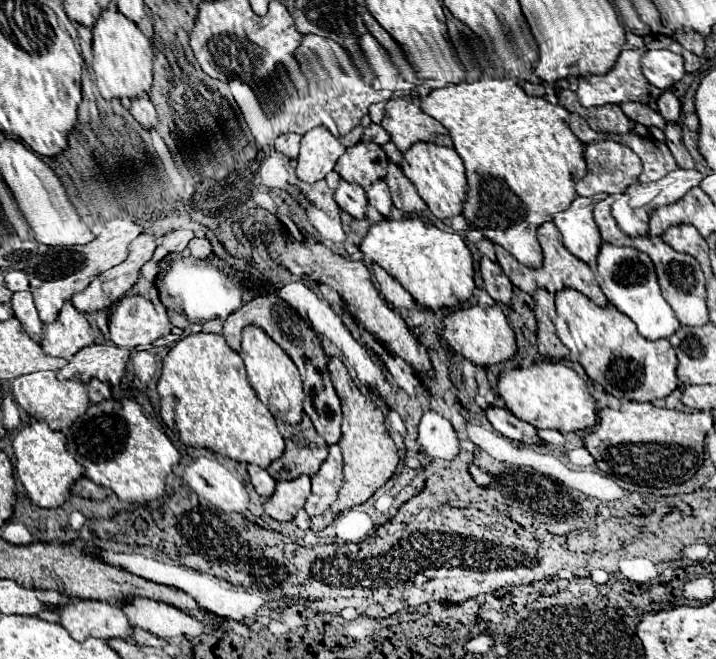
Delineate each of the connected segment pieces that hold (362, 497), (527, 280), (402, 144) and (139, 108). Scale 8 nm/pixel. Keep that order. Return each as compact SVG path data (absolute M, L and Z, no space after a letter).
M340 358L328 360L328 372L332 376L336 394L342 404L342 414L344 414L342 438L338 442L338 446L342 448L342 454L344 454L344 486L338 492L336 502L324 514L312 518L312 530L324 530L332 522L332 516L336 516L342 510L348 510L352 506L364 504L378 488L382 488L392 478L392 474L396 472L398 460L400 460L398 450L384 426L384 414L378 410L378 406L372 400L368 400L358 390L358 386L352 382L352 378L350 378L348 370L344 368L344 364L340 362Z
M544 222L544 224L538 228L538 240L540 240L540 246L542 246L542 250L544 250L544 264L542 264L542 268L538 268L538 270L532 270L532 268L522 266L522 264L520 264L516 258L512 258L504 248L496 246L498 264L502 266L504 274L512 280L512 284L514 284L516 288L520 288L522 292L528 292L528 294L534 294L538 288L546 288L546 290L552 292L552 294L560 292L562 288L574 288L574 290L582 292L584 296L588 296L588 298L590 298L594 304L598 304L598 306L606 306L606 304L608 304L606 296L600 292L600 286L598 286L598 282L596 282L594 272L590 270L590 266L588 266L586 262L578 260L576 256L572 256L572 254L566 250L566 246L564 246L564 242L562 242L562 236L560 236L558 228L554 226L554 222Z
M392 98L386 102L386 116L382 128L390 134L400 152L406 152L414 142L432 142L452 146L448 130L434 118L426 116L416 100Z
M138 96L138 98L134 98L134 100L132 100L132 106L130 106L130 112L132 112L132 116L136 118L136 122L138 122L144 130L156 128L158 116L156 116L156 110L154 110L152 102L148 100L148 96Z

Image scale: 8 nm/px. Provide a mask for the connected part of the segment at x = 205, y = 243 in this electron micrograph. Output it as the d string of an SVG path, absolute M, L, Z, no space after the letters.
M192 238L190 244L188 244L188 250L192 252L192 256L202 258L202 260L212 256L212 246L210 246L208 238Z

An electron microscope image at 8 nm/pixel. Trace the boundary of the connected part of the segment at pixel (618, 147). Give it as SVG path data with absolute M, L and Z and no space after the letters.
M602 140L602 142L592 142L586 144L584 158L588 164L588 172L582 180L576 182L576 192L580 196L594 196L594 194L622 194L630 184L634 184L642 172L642 162L640 158L624 144Z

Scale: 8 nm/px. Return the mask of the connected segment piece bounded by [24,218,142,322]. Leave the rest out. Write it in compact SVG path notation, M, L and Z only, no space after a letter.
M112 220L106 222L104 230L88 244L76 248L48 248L44 254L38 254L30 260L24 270L30 280L30 292L34 296L34 304L38 308L42 322L56 320L62 304L70 300L76 292L82 292L98 274L118 266L128 256L128 244L142 234L142 228L132 220Z

